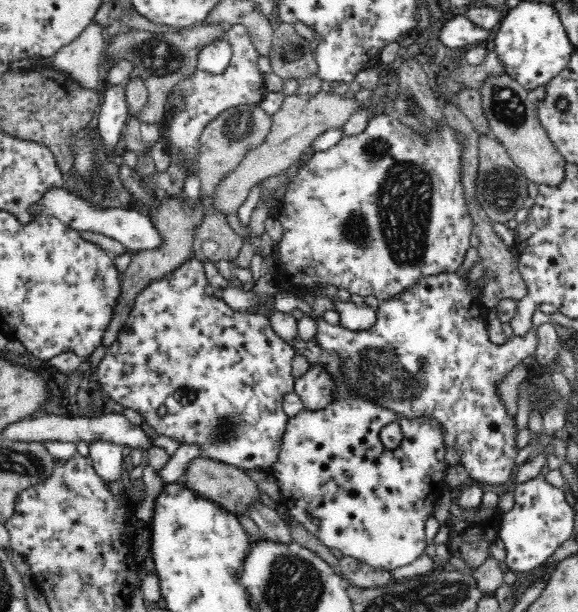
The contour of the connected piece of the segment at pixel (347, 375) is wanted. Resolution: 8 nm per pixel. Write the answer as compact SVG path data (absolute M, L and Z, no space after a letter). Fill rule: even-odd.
M483 272L483 274L472 285L468 274L460 275L456 273L442 273L441 275L434 275L426 277L420 282L417 282L412 288L407 288L404 292L401 292L400 296L396 295L390 300L381 301L378 310L375 312L376 320L374 324L368 328L368 330L350 330L344 328L342 325L333 326L330 325L323 317L314 317L314 324L316 324L315 341L316 344L327 354L335 354L337 356L337 362L339 362L339 376L343 380L343 384L347 386L348 391L362 399L362 401L368 401L368 403L375 404L380 408L391 410L395 414L395 420L418 420L418 418L429 418L433 422L439 424L439 430L441 430L443 443L446 450L457 450L458 456L460 456L460 464L467 470L469 476L471 476L474 482L480 482L480 484L504 484L510 476L512 476L512 470L516 468L516 458L518 458L518 443L516 443L518 425L516 425L516 415L512 416L506 409L500 396L498 396L498 386L504 382L506 376L510 376L510 372L516 368L516 365L529 355L535 353L537 347L537 331L532 325L529 332L524 338L518 338L518 336L510 337L510 340L503 345L495 344L490 341L487 327L487 310L484 310L484 290L488 286L488 280L490 275Z

